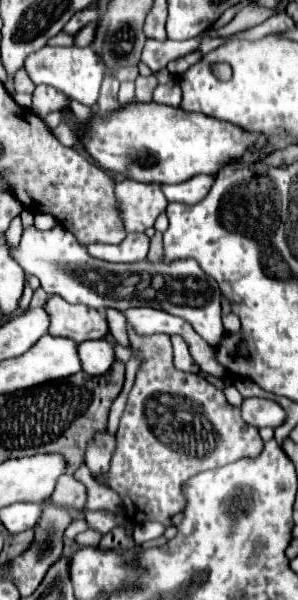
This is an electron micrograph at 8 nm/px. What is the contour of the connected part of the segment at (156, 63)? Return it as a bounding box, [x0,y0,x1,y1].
[142,38,198,72]

